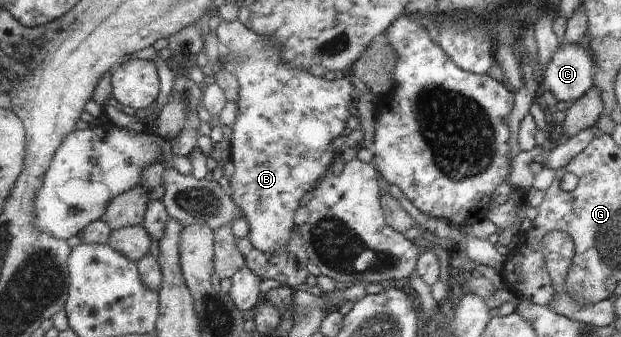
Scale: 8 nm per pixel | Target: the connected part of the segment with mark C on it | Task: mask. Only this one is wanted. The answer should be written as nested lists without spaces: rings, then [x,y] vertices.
[[[560,41],[542,70],[542,87],[565,107],[592,87],[592,66],[590,52],[577,43]]]

